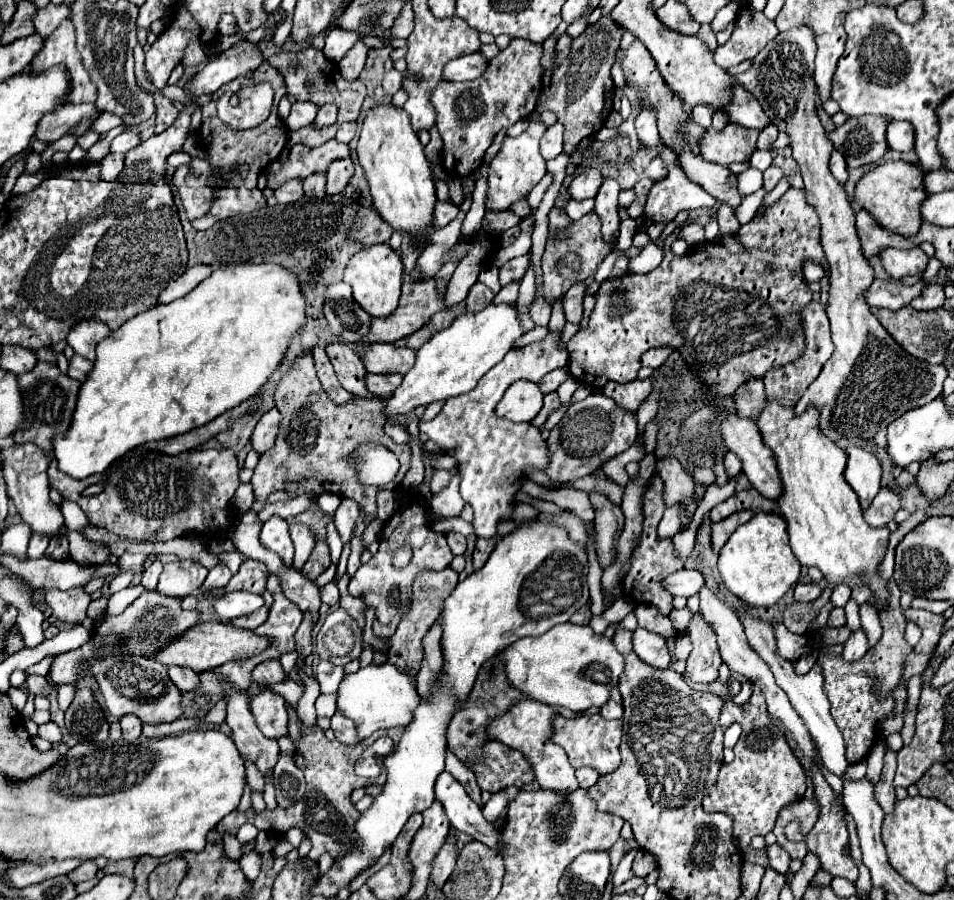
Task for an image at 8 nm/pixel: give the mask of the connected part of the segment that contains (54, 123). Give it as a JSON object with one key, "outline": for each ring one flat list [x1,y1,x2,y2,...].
{"outline":[[67,103,65,107,61,107,59,111,53,111,51,115,45,115,39,121,39,131,35,133,37,139,41,141,57,141,63,135,69,135,71,129,75,129,83,119,89,117,97,117,101,111,97,109,95,103]]}

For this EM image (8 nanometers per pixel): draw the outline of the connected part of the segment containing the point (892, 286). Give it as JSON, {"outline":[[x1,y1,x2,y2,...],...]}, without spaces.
{"outline":[[875,279,871,287,863,293,869,307,887,307,887,309,903,309,907,307,915,297,919,297,925,291,927,283,917,281,911,287,899,285,895,279]]}

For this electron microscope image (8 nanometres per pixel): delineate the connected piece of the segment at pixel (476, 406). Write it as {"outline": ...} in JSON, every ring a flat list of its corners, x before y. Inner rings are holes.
{"outline":[[549,333,543,341,529,343,509,351,507,357,487,371,475,389,445,401,443,409,433,421,419,423,419,431,455,457,457,473,461,477,461,497,473,507,473,529,477,537,495,537,497,521,509,519,513,509,513,495,521,489,521,479,527,469,547,467,547,449,541,431,531,423,511,423,499,419,493,411,507,387,519,379,541,381,549,371,567,365,567,349,559,347,559,335]]}

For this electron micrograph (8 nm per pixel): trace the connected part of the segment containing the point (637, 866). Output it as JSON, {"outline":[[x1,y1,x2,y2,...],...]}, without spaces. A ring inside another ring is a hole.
{"outline":[[639,849,633,861,633,873,635,875,647,875,653,869,657,869,657,857,651,857,651,853,647,853,645,849]]}

